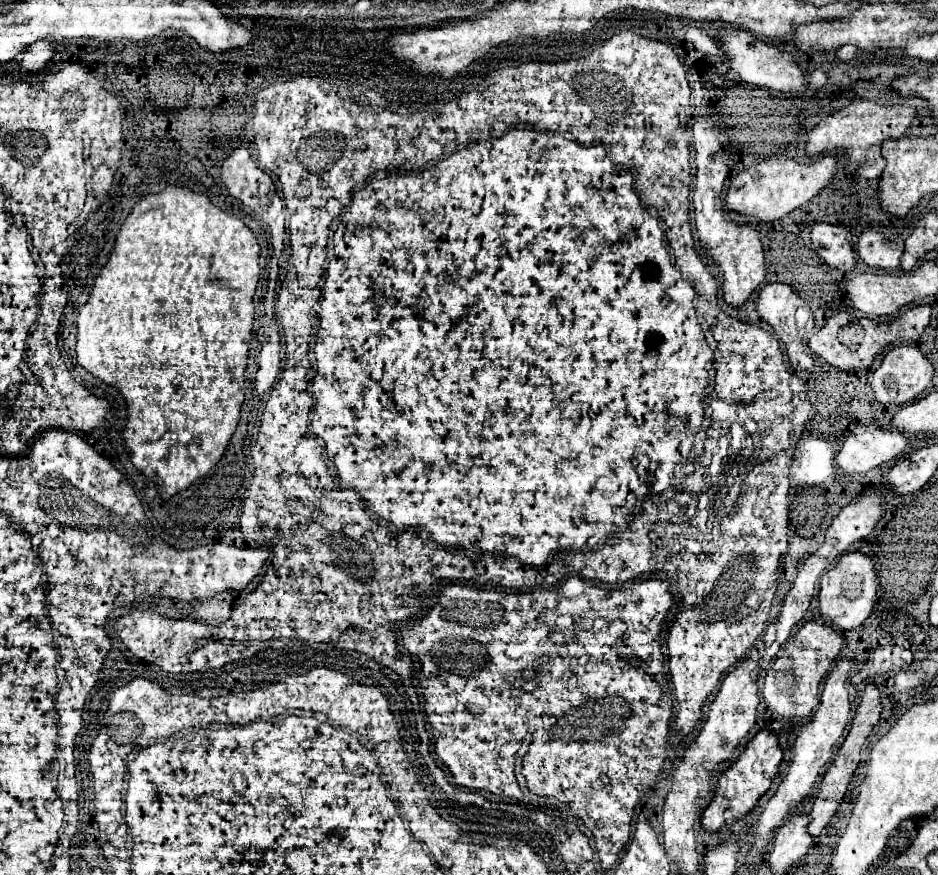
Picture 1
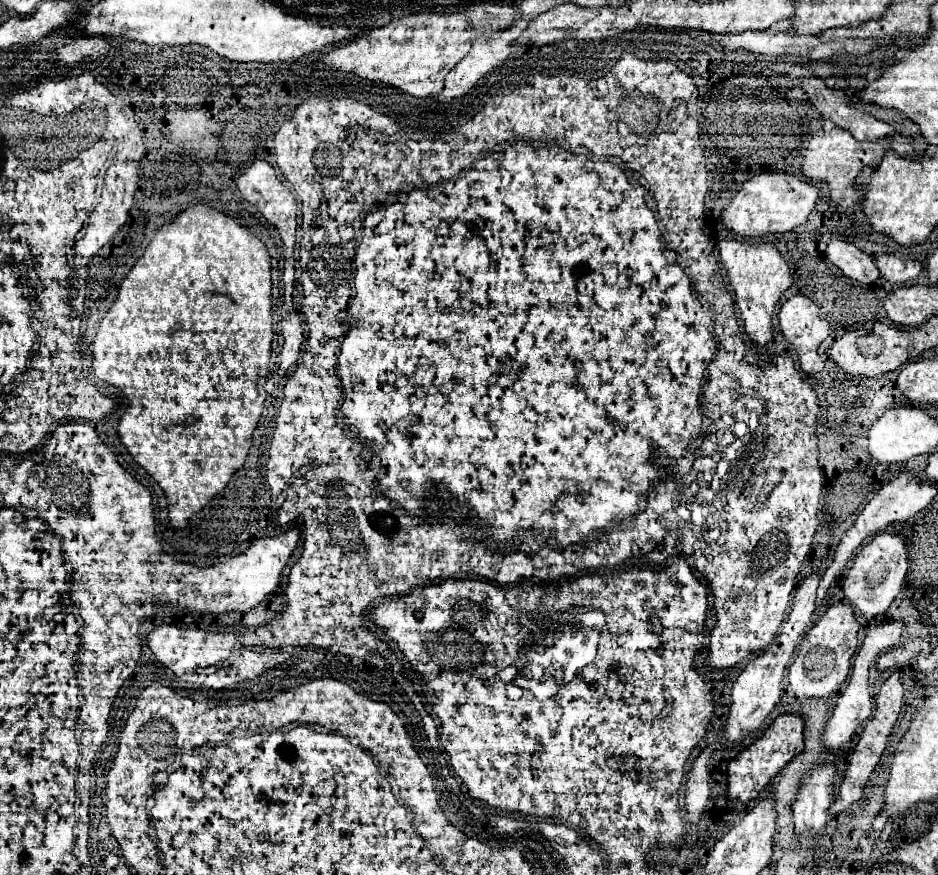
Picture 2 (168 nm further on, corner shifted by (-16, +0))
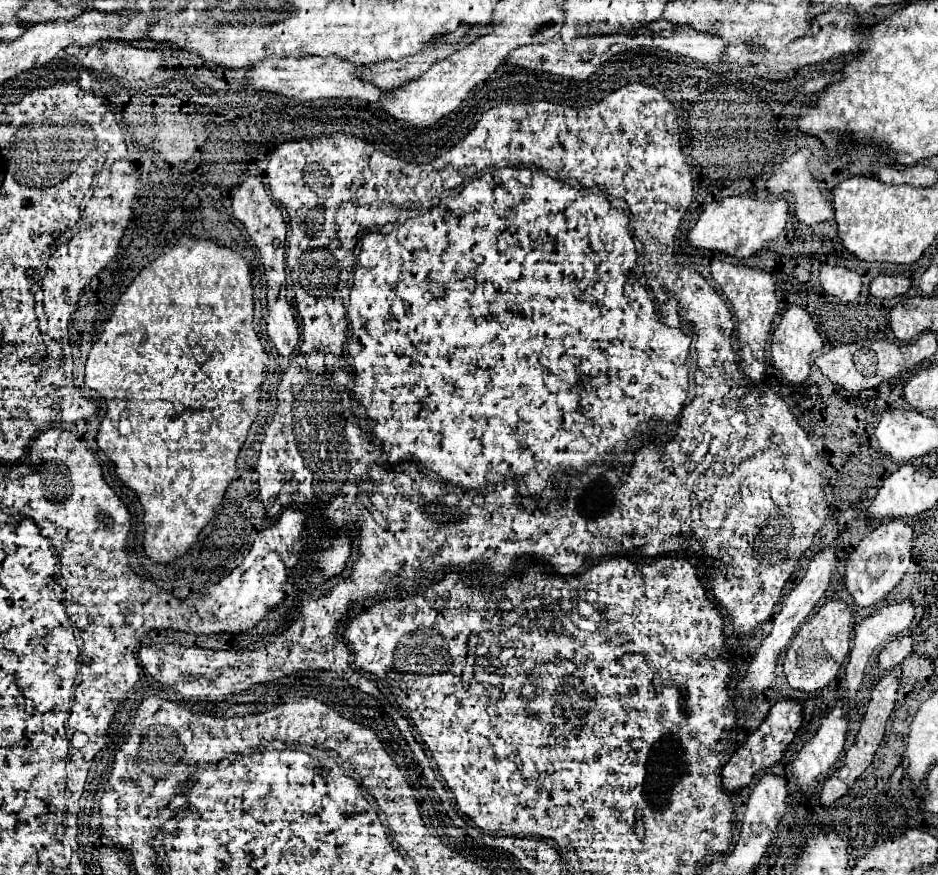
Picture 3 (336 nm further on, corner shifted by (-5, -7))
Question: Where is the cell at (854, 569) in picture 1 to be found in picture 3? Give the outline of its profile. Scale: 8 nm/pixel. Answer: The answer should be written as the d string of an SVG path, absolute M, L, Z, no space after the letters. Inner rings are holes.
M891 519L883 521L877 529L873 529L849 555L847 559L847 569L845 569L845 579L843 585L851 593L855 605L859 609L863 607L875 607L877 603L885 601L885 597L897 587L897 583L903 579L911 565L913 557L913 525L903 523L901 519Z

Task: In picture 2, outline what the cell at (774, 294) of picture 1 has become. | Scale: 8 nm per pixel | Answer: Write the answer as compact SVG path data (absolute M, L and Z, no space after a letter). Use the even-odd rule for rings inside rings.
M792 296L786 300L778 314L784 338L794 346L800 368L806 374L822 372L824 362L818 356L818 346L830 334L830 324L820 308L808 296Z

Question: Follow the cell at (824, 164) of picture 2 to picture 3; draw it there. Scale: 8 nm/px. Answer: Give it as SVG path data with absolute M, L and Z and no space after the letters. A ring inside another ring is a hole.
M799 151L799 153L795 153L791 159L787 159L787 161L781 165L779 171L773 173L773 177L767 181L767 189L769 189L773 195L783 195L783 193L791 191L793 201L795 201L797 221L803 223L803 225L817 225L817 223L821 223L821 221L833 219L833 213L831 213L829 195L821 195L821 191L819 191L819 181L813 177L811 167L809 167L809 161L811 161L811 151Z

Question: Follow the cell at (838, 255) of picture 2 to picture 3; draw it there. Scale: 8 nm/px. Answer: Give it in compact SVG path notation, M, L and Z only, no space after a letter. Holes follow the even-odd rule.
M825 263L819 271L819 281L825 293L839 297L841 301L855 301L861 293L861 275L855 271L841 267L841 265L829 265Z

